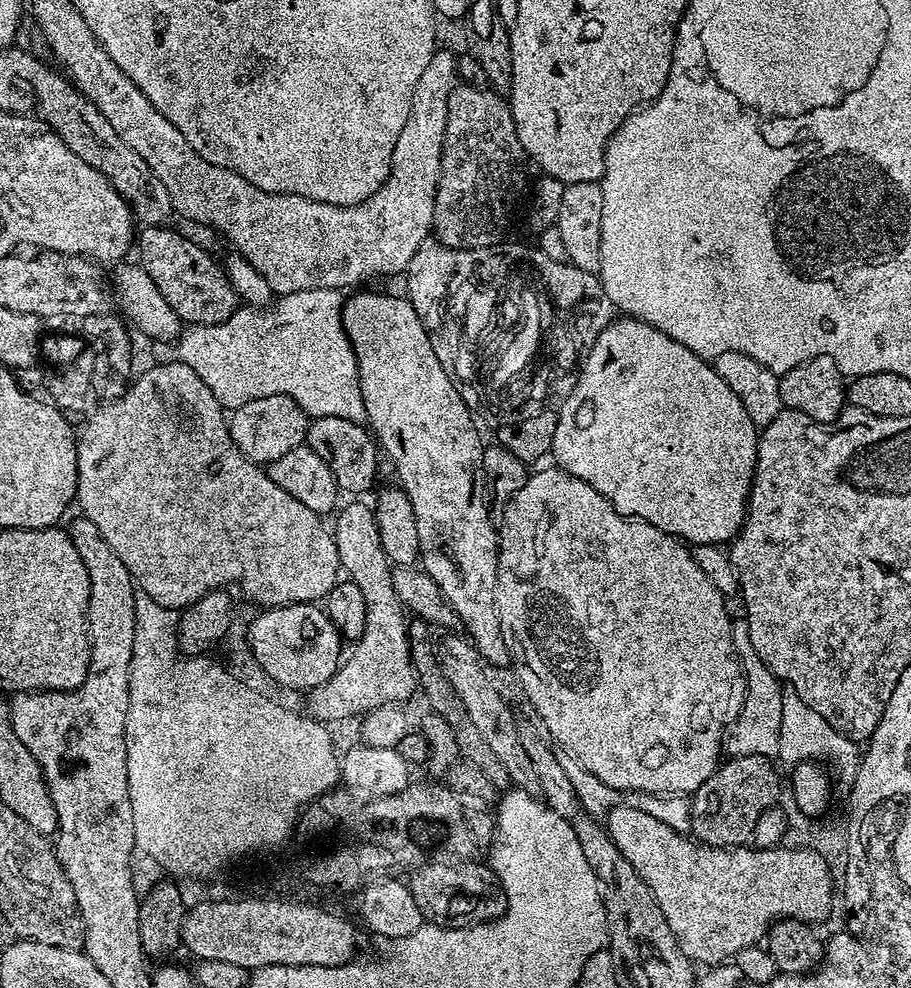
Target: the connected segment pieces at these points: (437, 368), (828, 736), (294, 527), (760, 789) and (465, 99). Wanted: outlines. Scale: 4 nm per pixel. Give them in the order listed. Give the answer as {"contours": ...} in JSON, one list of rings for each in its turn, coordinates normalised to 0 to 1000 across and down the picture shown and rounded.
{"contours":[[[[391,294],[385,297],[386,300],[377,305],[375,308],[375,323],[378,325],[378,333],[384,342],[386,352],[391,356],[391,365],[393,366],[393,379],[395,380],[395,394],[397,395],[397,407],[402,411],[402,419],[404,420],[402,429],[407,435],[412,444],[415,446],[416,452],[426,456],[426,462],[430,465],[430,470],[435,473],[435,482],[438,493],[441,494],[449,502],[450,510],[453,512],[454,523],[459,532],[459,547],[461,548],[461,563],[463,564],[463,574],[467,579],[472,581],[472,585],[476,585],[476,589],[481,589],[481,593],[485,597],[485,601],[494,609],[494,613],[498,613],[498,617],[505,626],[506,633],[512,639],[514,646],[518,649],[518,653],[525,658],[528,668],[532,673],[539,674],[541,677],[559,675],[560,665],[558,663],[558,655],[551,646],[551,638],[547,630],[547,617],[542,609],[542,593],[544,592],[544,578],[547,577],[547,534],[536,523],[536,510],[533,505],[533,495],[531,493],[531,477],[529,476],[529,460],[533,452],[532,446],[527,446],[527,437],[523,434],[523,429],[518,426],[518,417],[514,414],[515,406],[512,404],[508,397],[505,396],[499,385],[490,379],[488,365],[481,358],[476,358],[476,354],[472,350],[472,342],[470,335],[463,330],[463,326],[459,322],[459,318],[454,314],[451,304],[439,300],[425,300],[422,296],[400,296],[404,294]]],[[[865,693],[859,695],[857,742],[854,743],[853,768],[864,775],[873,775],[886,771],[899,771],[913,777],[920,791],[926,798],[934,797],[941,785],[941,777],[944,774],[946,764],[945,756],[941,750],[932,748],[923,741],[915,739],[902,723],[890,718],[872,697]]],[[[171,366],[171,367],[168,367],[168,369],[169,369],[169,370],[168,370],[168,372],[162,372],[162,373],[160,373],[160,374],[159,374],[159,377],[158,377],[158,378],[156,378],[156,379],[155,379],[155,381],[154,381],[154,382],[151,382],[151,383],[150,383],[150,385],[149,385],[149,382],[148,382],[148,384],[146,384],[146,385],[145,385],[145,386],[144,386],[144,388],[142,388],[142,390],[141,390],[141,392],[139,392],[139,393],[137,393],[137,394],[136,394],[136,396],[135,396],[135,397],[133,397],[133,398],[132,398],[132,400],[131,400],[131,401],[128,401],[128,402],[127,402],[127,404],[125,404],[125,405],[121,405],[121,406],[117,406],[117,407],[115,407],[115,408],[113,408],[113,409],[111,409],[111,410],[110,410],[110,412],[109,412],[109,413],[106,413],[106,414],[105,414],[105,416],[104,416],[104,417],[102,417],[102,418],[100,418],[100,420],[98,420],[98,421],[97,421],[97,422],[95,422],[95,425],[97,425],[97,430],[94,430],[94,431],[93,431],[93,433],[92,433],[92,438],[91,438],[91,437],[90,437],[90,436],[89,436],[89,437],[88,437],[88,438],[87,438],[87,441],[86,441],[86,444],[85,444],[85,446],[83,446],[83,463],[85,463],[85,464],[86,464],[86,488],[85,488],[85,489],[83,489],[83,505],[82,505],[82,509],[83,509],[83,510],[85,510],[85,511],[86,511],[86,514],[87,514],[87,510],[88,510],[88,515],[87,515],[87,517],[88,517],[88,518],[89,518],[89,519],[90,519],[90,521],[91,521],[91,522],[93,522],[93,523],[94,523],[94,524],[99,524],[99,528],[103,528],[103,532],[108,532],[108,540],[112,540],[112,545],[116,545],[116,553],[121,553],[121,557],[125,557],[125,561],[130,561],[130,565],[134,565],[134,573],[138,573],[138,577],[139,577],[139,578],[141,578],[141,579],[142,579],[142,580],[143,580],[143,582],[144,582],[144,583],[145,583],[145,586],[146,586],[146,588],[147,588],[147,591],[148,591],[148,594],[149,594],[149,595],[150,595],[150,596],[153,596],[153,598],[154,598],[154,599],[155,599],[155,600],[158,600],[158,601],[160,601],[160,602],[162,602],[162,603],[164,603],[164,604],[165,604],[165,605],[167,605],[167,606],[168,606],[168,607],[169,607],[169,609],[171,609],[171,610],[176,610],[176,611],[177,611],[177,612],[178,612],[178,613],[180,613],[180,614],[187,614],[187,615],[190,615],[190,616],[192,616],[192,617],[201,617],[201,616],[203,616],[203,615],[205,615],[205,614],[206,614],[206,612],[207,612],[207,611],[211,611],[211,610],[212,610],[212,609],[214,609],[214,607],[216,607],[216,606],[217,606],[217,605],[222,605],[222,604],[223,604],[223,603],[225,603],[225,602],[226,602],[226,601],[227,601],[227,600],[228,600],[228,599],[235,599],[235,598],[238,598],[238,597],[241,597],[241,596],[245,596],[245,595],[246,595],[246,594],[247,594],[247,593],[255,593],[255,592],[250,592],[250,591],[263,591],[263,595],[265,595],[265,597],[266,597],[266,598],[268,598],[268,599],[269,599],[269,601],[270,601],[270,602],[272,602],[272,603],[273,603],[273,605],[274,605],[274,606],[277,606],[277,607],[278,607],[278,609],[279,609],[279,610],[281,610],[281,611],[285,611],[285,612],[281,612],[281,613],[289,613],[289,614],[290,614],[290,615],[308,615],[308,613],[310,613],[310,612],[311,612],[311,611],[337,611],[337,610],[339,610],[339,609],[351,609],[351,608],[355,608],[355,607],[356,607],[356,606],[357,606],[357,604],[359,604],[359,601],[360,601],[360,598],[361,598],[361,597],[363,597],[363,596],[364,596],[364,594],[367,594],[367,592],[369,592],[369,590],[370,590],[370,589],[371,589],[371,584],[372,584],[372,583],[373,583],[373,582],[374,582],[374,579],[375,579],[375,576],[374,576],[374,574],[373,574],[373,567],[372,567],[372,561],[371,561],[371,553],[369,553],[369,552],[368,552],[368,545],[367,545],[367,543],[366,543],[366,539],[364,539],[364,538],[363,538],[363,537],[362,537],[362,534],[361,534],[361,531],[360,531],[360,530],[359,530],[359,532],[358,532],[358,531],[356,531],[356,529],[357,529],[357,527],[356,527],[356,526],[355,526],[355,525],[353,525],[353,523],[351,523],[351,522],[350,522],[350,521],[349,521],[349,520],[345,520],[345,516],[340,516],[340,515],[339,515],[339,514],[337,514],[337,513],[336,513],[336,512],[332,512],[332,508],[327,508],[327,504],[318,504],[318,500],[314,500],[314,496],[310,496],[310,492],[304,492],[304,491],[303,491],[303,489],[301,489],[301,488],[296,488],[296,484],[295,484],[295,483],[294,483],[294,479],[293,479],[293,477],[291,477],[291,475],[290,475],[290,474],[289,474],[289,473],[286,473],[286,471],[283,471],[283,470],[281,470],[281,469],[279,469],[279,468],[278,468],[278,467],[277,467],[277,466],[276,466],[276,465],[274,465],[274,464],[270,464],[270,460],[266,460],[266,455],[261,455],[261,451],[260,451],[260,450],[259,450],[259,448],[258,448],[258,447],[257,447],[257,443],[256,443],[256,442],[255,442],[255,440],[254,440],[254,439],[252,439],[252,435],[251,435],[251,434],[250,434],[250,425],[249,425],[249,424],[248,424],[248,414],[247,414],[247,413],[246,413],[246,412],[245,412],[245,411],[243,411],[243,410],[241,410],[241,408],[240,408],[240,407],[239,407],[239,403],[235,403],[235,398],[233,398],[233,397],[232,397],[232,396],[231,396],[231,391],[226,391],[226,387],[222,387],[222,383],[217,383],[217,379],[213,379],[213,374],[209,374],[209,370],[204,370],[204,369],[203,369],[203,368],[195,368],[195,367],[191,367],[191,368],[182,368],[182,367],[179,367],[179,366]]],[[[806,765],[796,768],[764,802],[759,803],[759,845],[778,858],[807,858],[825,850],[825,841],[840,820],[856,806],[856,785],[841,765]]],[[[505,83],[501,90],[494,95],[494,107],[490,111],[490,140],[485,148],[485,164],[483,165],[483,179],[479,185],[479,199],[476,200],[476,221],[474,222],[474,235],[482,246],[488,247],[491,251],[498,253],[525,253],[526,251],[543,251],[550,246],[549,243],[558,235],[558,226],[562,223],[562,214],[566,211],[566,205],[571,202],[571,197],[575,194],[575,189],[580,186],[580,178],[575,175],[575,165],[577,159],[573,144],[569,144],[569,136],[564,128],[562,109],[557,100],[543,91],[532,89],[521,89],[518,86]]]]}

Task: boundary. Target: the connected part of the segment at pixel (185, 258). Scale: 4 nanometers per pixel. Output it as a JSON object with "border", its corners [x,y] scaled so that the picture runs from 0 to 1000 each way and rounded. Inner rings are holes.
{"border":[[[158,229],[151,235],[151,251],[155,271],[169,281],[169,289],[178,294],[178,302],[187,306],[191,318],[198,320],[203,329],[238,328],[248,326],[261,311],[261,301],[257,289],[250,283],[245,266],[241,267],[220,247],[205,243],[189,229]]]}

